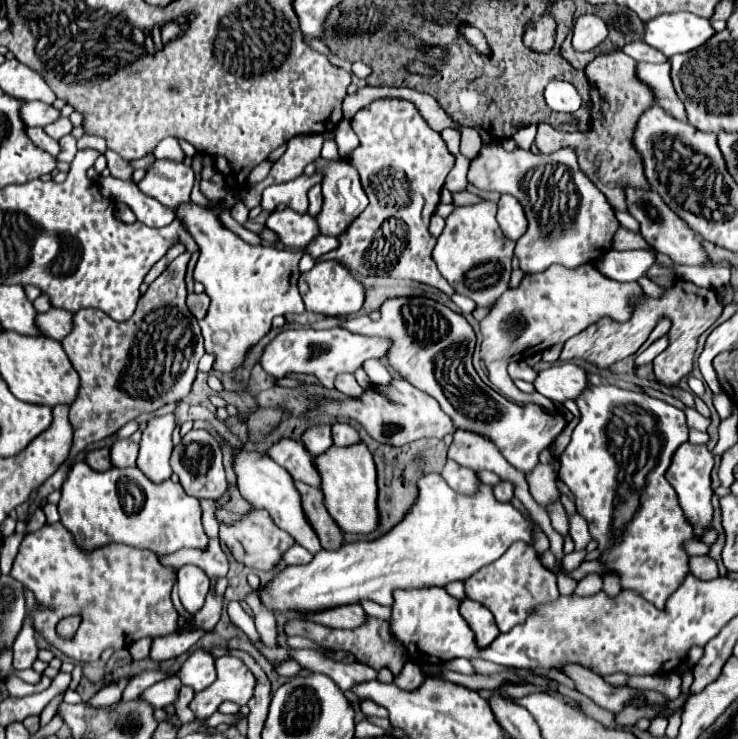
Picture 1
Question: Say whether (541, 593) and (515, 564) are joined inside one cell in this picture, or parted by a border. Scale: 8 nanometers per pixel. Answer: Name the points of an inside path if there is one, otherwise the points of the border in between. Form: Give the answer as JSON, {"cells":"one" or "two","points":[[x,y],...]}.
{"cells":"one","points":[[536,571]]}

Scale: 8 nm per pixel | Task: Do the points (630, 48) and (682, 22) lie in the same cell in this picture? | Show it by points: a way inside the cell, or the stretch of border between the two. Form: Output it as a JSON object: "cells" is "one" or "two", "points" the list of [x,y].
{"cells":"two","points":[[642,41],[645,42],[647,45],[654,47],[657,51],[663,53],[663,55],[665,55],[665,57],[668,57],[669,59]]}

